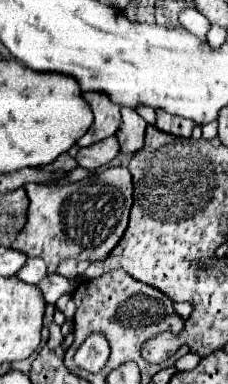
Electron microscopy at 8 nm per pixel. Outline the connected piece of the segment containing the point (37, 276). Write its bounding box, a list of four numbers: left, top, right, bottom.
[20,259,48,283]

